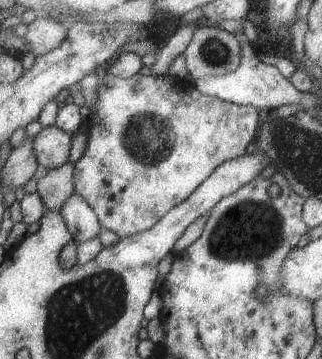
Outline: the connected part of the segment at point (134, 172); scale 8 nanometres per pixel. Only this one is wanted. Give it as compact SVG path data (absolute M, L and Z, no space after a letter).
M107 73L105 79L100 83L99 101L95 103L92 113L92 127L87 141L87 150L83 157L77 162L76 171L77 193L81 194L85 201L99 214L104 227L118 233L122 239L135 236L138 233L148 232L156 227L161 220L179 205L185 203L216 171L228 161L237 159L247 153L247 147L251 141L258 140L260 127L265 114L258 107L246 106L224 101L217 96L202 92L195 84L185 83L169 74L166 76L135 75L131 79L125 79L115 74Z

